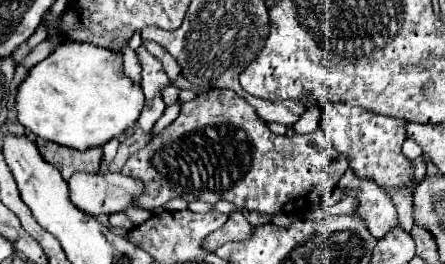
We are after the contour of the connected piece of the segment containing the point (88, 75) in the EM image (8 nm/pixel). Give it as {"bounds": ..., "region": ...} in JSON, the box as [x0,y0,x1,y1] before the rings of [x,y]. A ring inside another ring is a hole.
{"bounds":[16,44,144,150],"region":[[[60,44],[46,60],[36,64],[24,82],[18,86],[16,110],[18,122],[32,130],[36,136],[60,142],[76,150],[92,146],[104,146],[110,138],[122,134],[128,126],[134,126],[144,106],[144,94],[140,86],[132,84],[122,72],[122,56],[92,44]]]}

